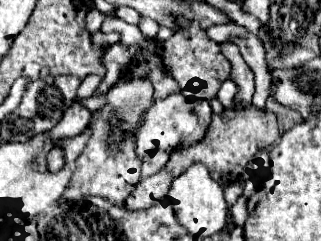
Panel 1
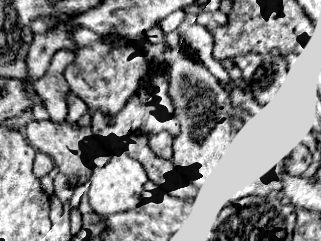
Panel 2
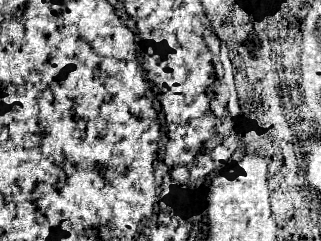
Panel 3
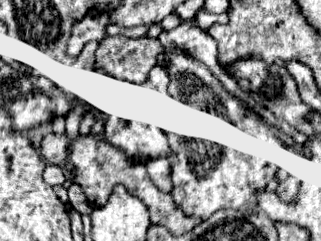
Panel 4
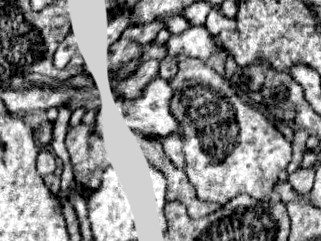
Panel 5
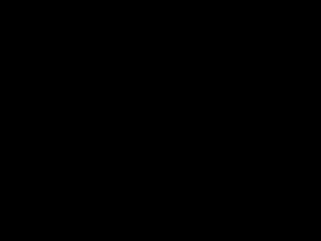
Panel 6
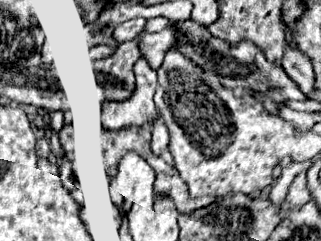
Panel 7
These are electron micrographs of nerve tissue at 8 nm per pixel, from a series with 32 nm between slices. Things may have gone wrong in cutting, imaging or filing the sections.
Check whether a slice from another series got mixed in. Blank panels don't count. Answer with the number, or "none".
3

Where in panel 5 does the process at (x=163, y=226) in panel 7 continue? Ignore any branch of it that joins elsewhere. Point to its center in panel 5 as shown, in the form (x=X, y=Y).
(x=117, y=212)

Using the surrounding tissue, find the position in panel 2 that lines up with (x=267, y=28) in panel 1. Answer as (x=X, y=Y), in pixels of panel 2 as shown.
(x=18, y=28)

